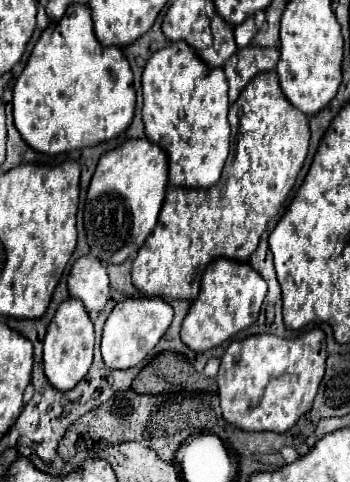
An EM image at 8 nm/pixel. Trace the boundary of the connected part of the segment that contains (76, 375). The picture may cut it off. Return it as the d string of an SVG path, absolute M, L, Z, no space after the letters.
M74 298L64 300L58 306L58 310L48 326L46 338L44 338L44 358L42 360L44 360L44 374L46 374L48 382L58 390L74 388L90 370L92 346L94 346L94 328L92 328L92 320L90 320L88 312Z

